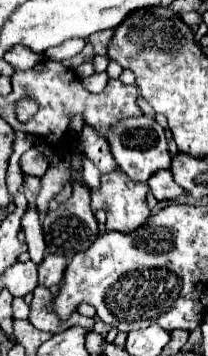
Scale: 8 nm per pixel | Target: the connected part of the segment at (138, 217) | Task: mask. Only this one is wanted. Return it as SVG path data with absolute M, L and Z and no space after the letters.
M76 170L74 172L74 178L80 180L88 190L90 190L90 202L92 202L92 210L98 212L98 210L104 210L106 212L106 224L104 228L106 230L118 230L118 232L132 232L136 230L138 226L142 226L146 222L146 218L150 216L150 208L146 204L146 194L150 192L150 186L146 182L134 182L130 180L122 170L114 170L110 174L102 174L100 176L100 188L98 190L92 190L84 178L82 178L82 172Z

